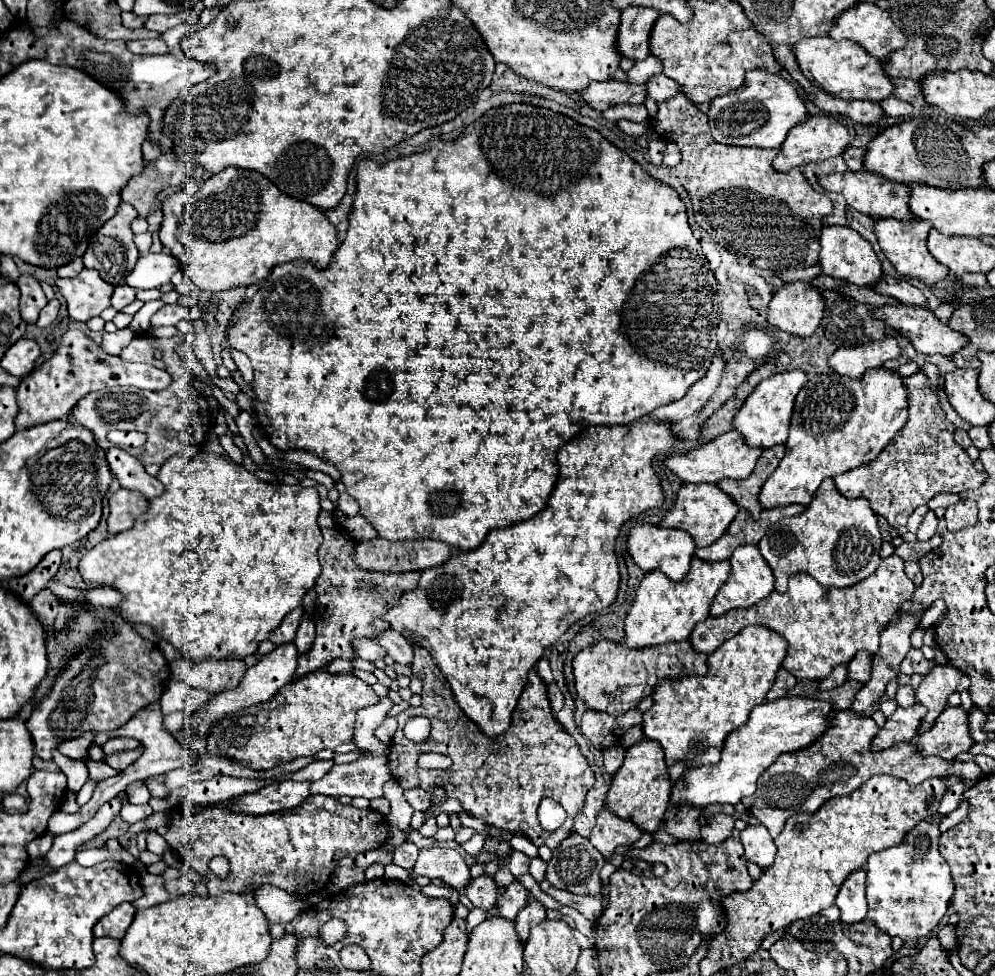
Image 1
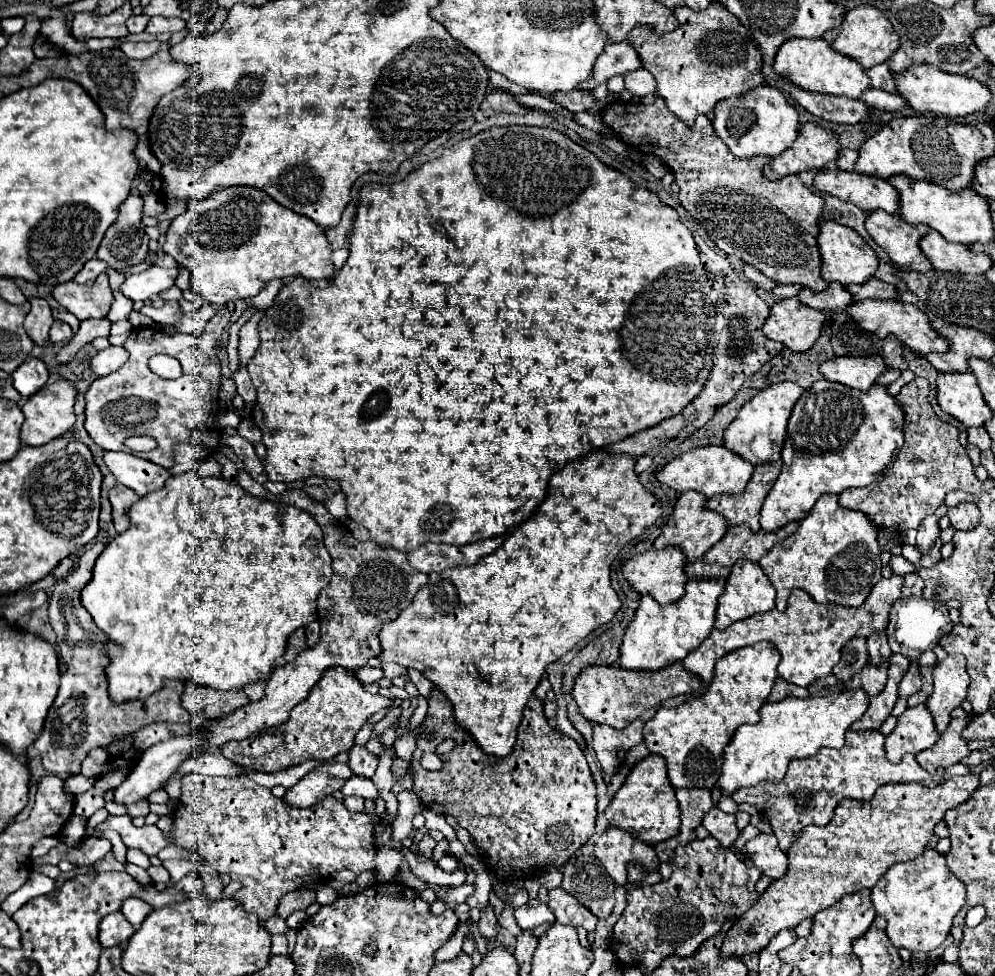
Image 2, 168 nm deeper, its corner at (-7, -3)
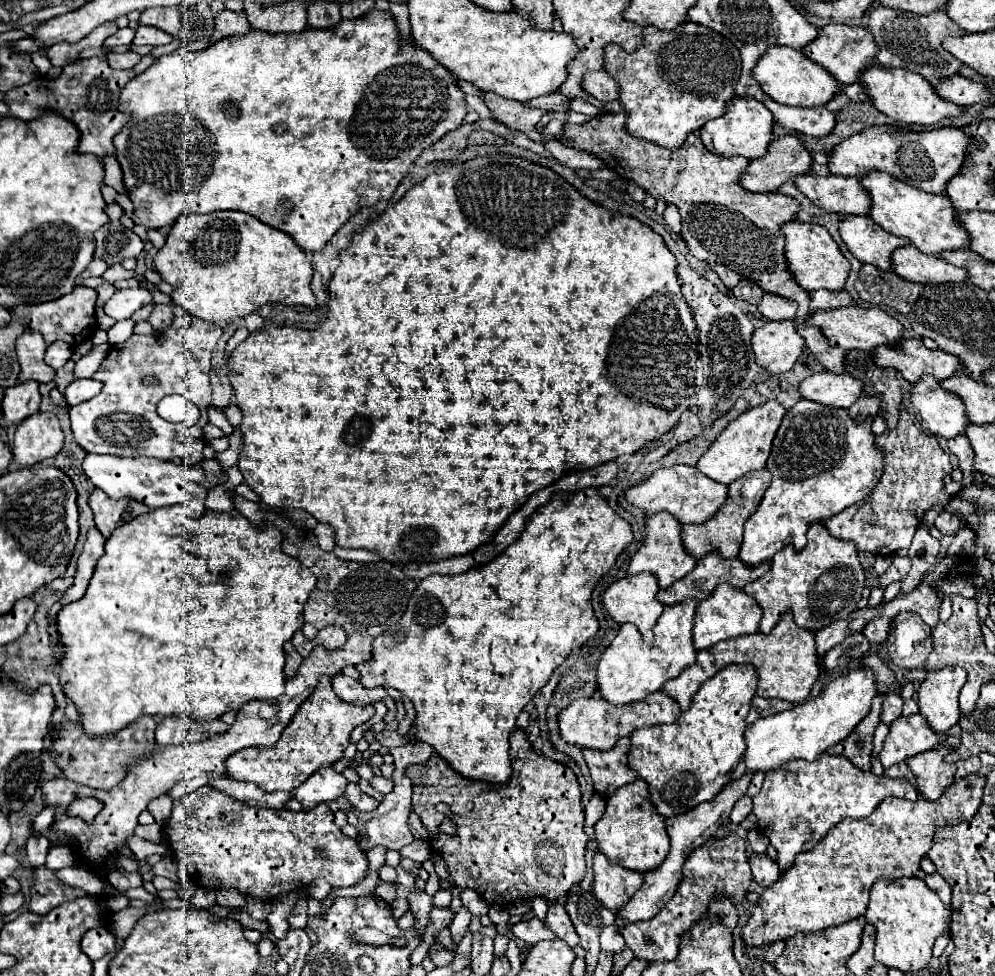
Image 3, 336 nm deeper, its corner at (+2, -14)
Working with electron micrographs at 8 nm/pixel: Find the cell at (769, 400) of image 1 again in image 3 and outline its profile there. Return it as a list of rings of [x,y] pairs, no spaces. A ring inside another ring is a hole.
[[[775,400],[743,412],[719,434],[715,444],[711,444],[711,448],[701,456],[697,468],[705,476],[709,476],[711,480],[717,480],[721,484],[731,484],[733,480],[743,478],[749,472],[763,470],[765,462],[771,454],[771,444],[773,444],[773,438],[777,434],[777,428],[779,428],[783,416],[785,416],[785,408],[781,404],[777,404]]]

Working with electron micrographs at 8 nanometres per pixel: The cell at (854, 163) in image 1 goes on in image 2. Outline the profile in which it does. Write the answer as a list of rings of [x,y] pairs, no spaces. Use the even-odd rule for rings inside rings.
[[[840,149],[838,153],[838,159],[836,159],[836,165],[844,171],[854,171],[854,163],[858,159],[858,151],[854,149]]]

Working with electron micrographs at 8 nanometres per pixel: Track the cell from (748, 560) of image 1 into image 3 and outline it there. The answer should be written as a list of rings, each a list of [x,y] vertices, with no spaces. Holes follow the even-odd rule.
[[[719,584],[719,588],[715,588],[715,592],[711,594],[711,600],[703,600],[699,602],[697,614],[695,614],[695,628],[693,628],[693,640],[695,640],[695,648],[703,650],[703,648],[711,648],[713,644],[727,640],[727,638],[735,638],[735,636],[743,636],[743,634],[755,634],[759,630],[759,622],[761,622],[761,608],[759,604],[745,594],[745,590],[735,588],[731,584]]]

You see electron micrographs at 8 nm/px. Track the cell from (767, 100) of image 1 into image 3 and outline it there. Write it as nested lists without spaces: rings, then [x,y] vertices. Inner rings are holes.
[[[735,96],[735,100],[731,102],[731,108],[727,108],[727,112],[721,118],[715,118],[703,124],[699,132],[701,132],[701,140],[707,146],[707,150],[713,150],[727,158],[745,156],[747,160],[755,160],[767,154],[769,142],[773,140],[773,124],[775,120],[771,112],[759,100]]]

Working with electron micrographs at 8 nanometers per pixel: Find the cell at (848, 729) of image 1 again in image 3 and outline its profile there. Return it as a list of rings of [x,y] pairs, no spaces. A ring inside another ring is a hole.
[[[823,754],[815,762],[795,760],[783,768],[783,772],[767,772],[763,788],[753,798],[753,814],[757,816],[759,832],[771,840],[771,846],[777,850],[777,864],[781,870],[793,866],[793,860],[799,852],[811,850],[841,818],[867,818],[873,808],[887,796],[899,796],[917,800],[917,790],[909,784],[907,778],[889,778],[889,776],[875,776],[873,772],[865,772],[857,768],[845,756],[831,756]]]

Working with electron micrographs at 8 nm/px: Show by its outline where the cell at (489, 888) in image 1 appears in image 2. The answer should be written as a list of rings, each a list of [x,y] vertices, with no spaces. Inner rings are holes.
[[[482,909],[480,919],[478,919],[478,931],[480,931],[480,935],[482,935],[486,941],[494,941],[494,937],[498,935],[496,917],[494,917],[494,911],[492,911],[492,909]]]

